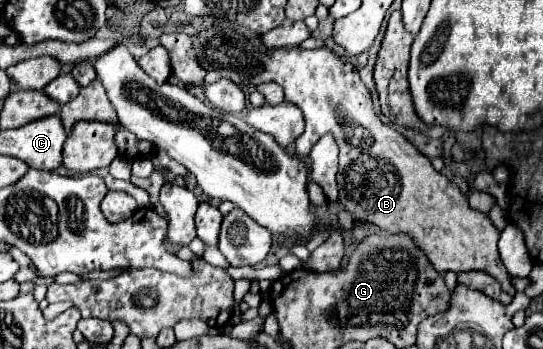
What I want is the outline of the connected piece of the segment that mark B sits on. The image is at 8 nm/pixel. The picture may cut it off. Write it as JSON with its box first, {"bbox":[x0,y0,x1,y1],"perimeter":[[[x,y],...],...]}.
{"bbox":[192,19,516,295],"perimeter":[[[220,19],[212,27],[200,31],[196,35],[192,47],[194,47],[194,53],[198,57],[200,67],[204,67],[206,71],[216,71],[222,77],[234,81],[236,85],[258,87],[260,83],[274,81],[274,83],[284,87],[286,101],[298,105],[304,113],[304,119],[306,119],[306,131],[296,141],[296,151],[302,159],[310,153],[310,149],[314,147],[314,143],[322,135],[326,135],[326,133],[334,135],[334,141],[340,147],[340,171],[338,171],[338,191],[340,193],[338,193],[338,201],[342,203],[342,207],[346,211],[352,213],[354,219],[368,221],[368,223],[372,223],[388,233],[412,235],[412,239],[424,249],[424,253],[428,255],[430,263],[434,265],[434,269],[438,273],[484,271],[484,273],[492,275],[494,279],[498,279],[506,293],[510,293],[510,295],[516,293],[512,287],[510,273],[506,271],[506,267],[498,255],[500,231],[492,225],[492,221],[484,213],[472,209],[468,205],[466,197],[446,195],[448,179],[444,179],[444,175],[440,175],[430,165],[430,159],[424,157],[404,135],[400,135],[398,131],[388,127],[378,117],[374,103],[372,103],[372,97],[370,97],[370,91],[362,83],[358,69],[354,67],[352,61],[338,57],[334,51],[330,51],[326,47],[322,47],[322,49],[290,47],[290,49],[274,49],[272,53],[264,51],[260,45],[256,47],[256,43],[248,37],[248,29],[244,29],[242,25],[238,27],[238,23],[230,23],[228,19],[226,21]]]}

